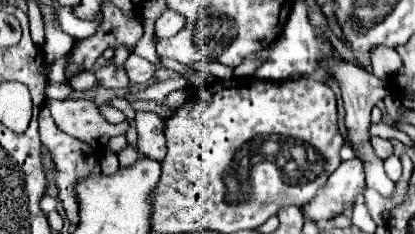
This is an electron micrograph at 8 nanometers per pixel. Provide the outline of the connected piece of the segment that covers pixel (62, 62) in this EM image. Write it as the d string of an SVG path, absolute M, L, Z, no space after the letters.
M67 55L60 57L58 61L54 61L54 65L52 65L52 73L50 73L50 81L58 81L58 83L66 82L66 65Z

